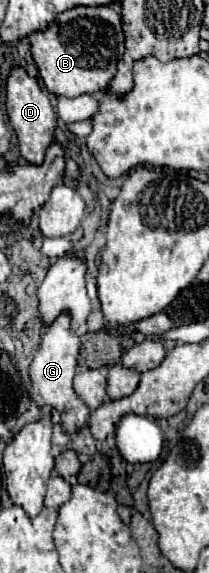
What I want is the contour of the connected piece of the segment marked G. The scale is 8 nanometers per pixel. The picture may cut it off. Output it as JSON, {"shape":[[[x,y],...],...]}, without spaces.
{"shape":[[[63,311],[45,331],[39,351],[35,353],[31,365],[29,365],[29,375],[31,375],[31,383],[33,383],[33,401],[37,401],[39,405],[51,405],[53,409],[57,409],[61,413],[61,425],[67,433],[75,433],[79,429],[83,429],[87,417],[89,417],[89,407],[77,397],[77,393],[73,391],[73,375],[75,375],[75,367],[77,367],[77,355],[81,349],[81,339],[75,331],[71,331],[71,315],[67,311]]]}

